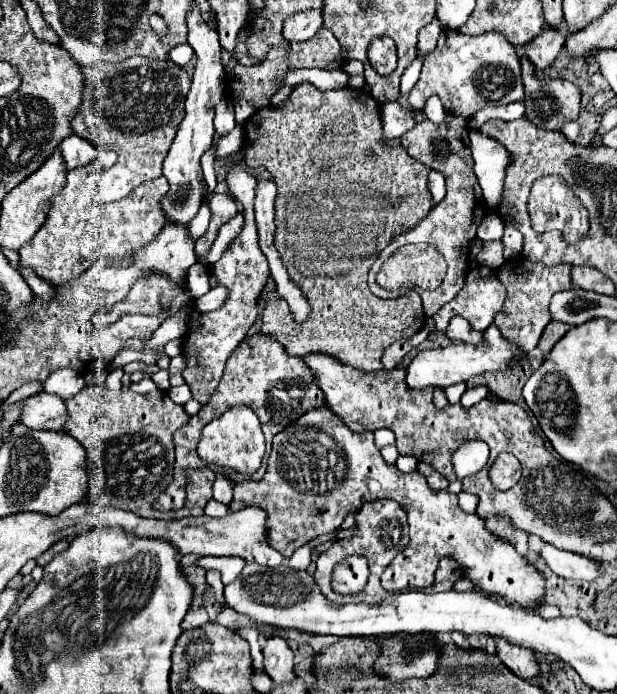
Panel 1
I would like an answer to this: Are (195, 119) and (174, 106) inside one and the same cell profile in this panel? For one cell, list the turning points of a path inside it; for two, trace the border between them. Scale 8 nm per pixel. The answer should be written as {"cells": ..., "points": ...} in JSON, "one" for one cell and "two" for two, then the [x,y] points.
{"cells":"two","points":[[163,174],[164,159],[167,157],[173,143],[173,138],[175,138],[178,127],[185,117],[185,102],[191,87],[191,77]]}

